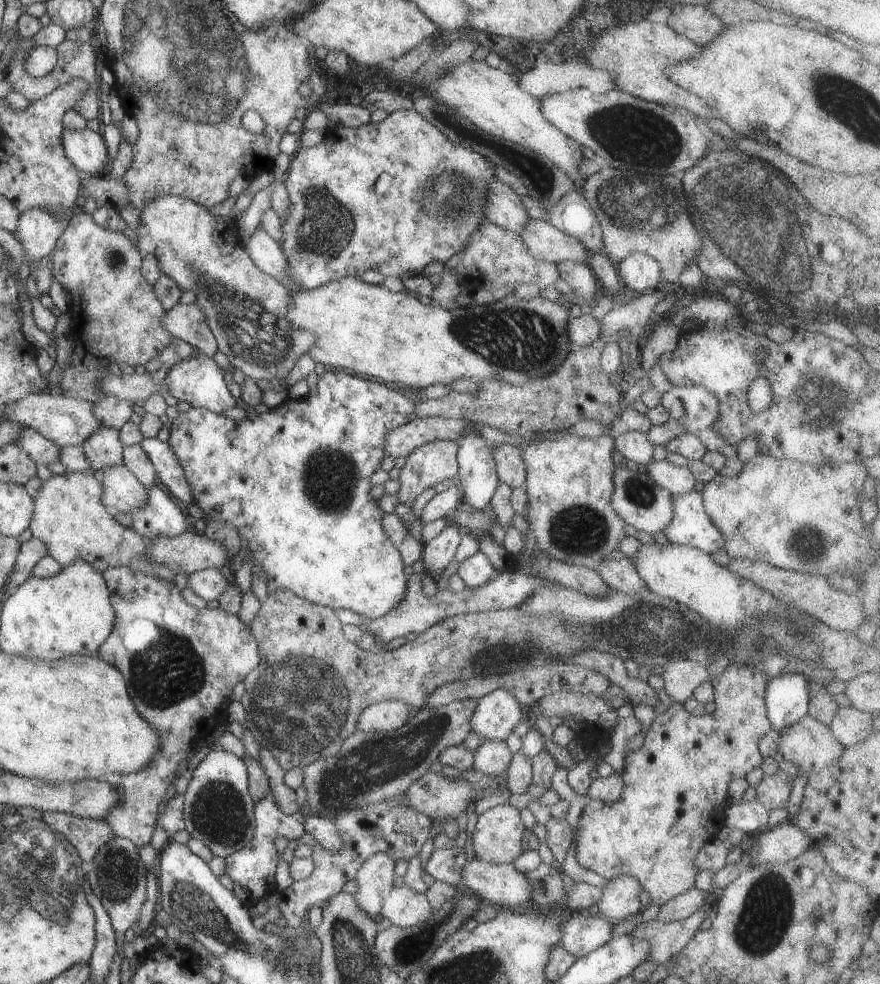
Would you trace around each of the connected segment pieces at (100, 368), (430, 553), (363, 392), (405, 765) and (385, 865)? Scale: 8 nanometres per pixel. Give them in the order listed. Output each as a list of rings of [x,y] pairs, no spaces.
[[[73,210],[65,230],[61,232],[54,244],[50,260],[53,282],[58,282],[71,294],[67,313],[70,316],[70,327],[67,336],[74,341],[71,363],[59,379],[61,395],[89,401],[93,404],[105,395],[100,394],[98,380],[105,375],[107,367],[116,362],[141,366],[149,359],[157,357],[173,337],[161,326],[160,320],[164,308],[154,295],[152,285],[141,276],[140,266],[143,255],[123,233],[101,228],[95,224],[92,216]]]
[[[447,524],[435,538],[423,544],[420,559],[429,575],[437,578],[439,571],[442,571],[453,560],[461,535],[462,530],[457,526]]]
[[[326,368],[318,377],[315,389],[309,391],[300,399],[292,399],[288,396],[288,389],[296,375],[286,375],[285,378],[271,379],[272,389],[285,392],[286,398],[277,406],[268,408],[263,413],[246,414],[239,420],[231,420],[213,413],[201,407],[191,407],[186,412],[180,412],[178,416],[170,419],[170,433],[166,440],[168,447],[175,453],[178,463],[182,466],[185,480],[187,481],[193,502],[204,512],[206,518],[218,523],[227,523],[237,531],[240,540],[247,542],[248,560],[252,564],[253,572],[261,572],[266,580],[266,591],[285,589],[296,594],[299,598],[310,603],[329,607],[332,609],[343,608],[359,614],[363,620],[372,620],[383,616],[390,608],[393,608],[405,592],[404,564],[400,552],[387,538],[381,519],[384,513],[379,509],[377,500],[369,497],[371,485],[367,478],[379,468],[379,462],[384,456],[384,436],[394,428],[407,424],[416,418],[414,402],[401,392],[386,388],[384,383],[371,382],[359,375],[343,373],[341,369]]]
[[[463,699],[460,701],[453,701],[449,704],[434,708],[434,709],[419,709],[415,716],[408,721],[405,721],[399,728],[396,728],[392,731],[353,731],[353,734],[350,734],[339,747],[339,750],[335,754],[323,757],[322,759],[317,759],[312,763],[308,763],[307,767],[303,768],[303,781],[302,784],[305,788],[305,797],[309,805],[309,815],[315,813],[316,816],[325,817],[326,819],[333,820],[334,816],[341,811],[346,811],[347,809],[352,809],[355,807],[360,807],[361,805],[367,803],[376,803],[381,802],[382,800],[397,796],[398,794],[405,793],[407,787],[415,780],[417,780],[423,773],[426,773],[429,769],[429,764],[434,762],[439,756],[440,752],[446,746],[453,746],[457,743],[463,742],[465,736],[470,732],[470,718],[475,710],[476,704],[479,699]]]
[[[376,852],[366,858],[356,870],[353,882],[357,884],[357,892],[353,894],[356,905],[369,916],[378,918],[380,906],[386,894],[395,886],[398,880],[394,876],[394,860],[386,852]]]

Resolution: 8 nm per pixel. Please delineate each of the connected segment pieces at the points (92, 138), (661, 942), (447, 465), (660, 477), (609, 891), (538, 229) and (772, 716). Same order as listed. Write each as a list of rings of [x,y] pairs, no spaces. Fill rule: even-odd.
[[[62,128],[61,138],[66,157],[79,173],[83,176],[103,176],[107,149],[101,132],[95,133],[87,128]]]
[[[709,903],[684,919],[672,923],[664,923],[659,919],[639,922],[629,934],[645,939],[649,943],[650,949],[646,960],[655,962],[657,965],[665,964],[689,942],[690,938],[693,938],[700,928],[699,924],[705,918],[713,918],[715,912],[715,904]]]
[[[438,440],[428,442],[414,448],[406,458],[403,468],[400,468],[400,473],[397,480],[399,481],[399,488],[395,495],[398,502],[410,507],[414,498],[421,494],[423,490],[434,486],[438,482],[445,479],[455,479],[458,471],[458,464],[456,461],[456,454],[458,451],[458,444],[456,441]]]
[[[665,460],[649,461],[641,467],[661,487],[672,495],[689,492],[695,484],[692,471],[687,467],[673,465]]]
[[[621,875],[612,878],[601,890],[601,898],[596,902],[599,915],[613,924],[628,916],[640,914],[643,909],[639,903],[642,886],[635,877]]]
[[[529,218],[519,236],[529,256],[538,261],[557,264],[570,260],[584,264],[591,256],[576,238],[559,232],[547,220]]]
[[[783,673],[769,679],[764,690],[766,715],[772,732],[779,734],[808,709],[808,680],[803,673]]]

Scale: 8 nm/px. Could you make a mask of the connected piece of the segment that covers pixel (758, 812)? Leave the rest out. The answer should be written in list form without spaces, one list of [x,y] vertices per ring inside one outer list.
[[[757,800],[727,806],[724,810],[724,826],[739,828],[742,832],[756,835],[763,831],[767,822],[768,810]]]

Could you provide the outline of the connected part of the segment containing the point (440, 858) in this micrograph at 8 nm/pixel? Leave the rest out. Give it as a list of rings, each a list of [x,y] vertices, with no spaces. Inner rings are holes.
[[[447,847],[433,850],[424,866],[424,870],[435,881],[447,882],[453,887],[461,887],[462,868],[465,862],[465,853],[456,847]]]

